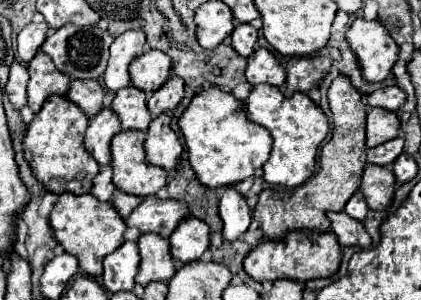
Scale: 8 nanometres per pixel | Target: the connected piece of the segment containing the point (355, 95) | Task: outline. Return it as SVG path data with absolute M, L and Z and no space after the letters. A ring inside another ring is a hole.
M338 76L330 90L328 100L332 108L332 138L324 144L320 152L320 170L302 186L292 190L266 188L260 192L260 202L254 208L254 218L260 222L260 230L266 238L282 238L282 234L292 228L308 230L328 230L326 212L340 212L348 198L360 188L360 178L366 164L366 104L362 104L362 94L352 86L348 76Z

